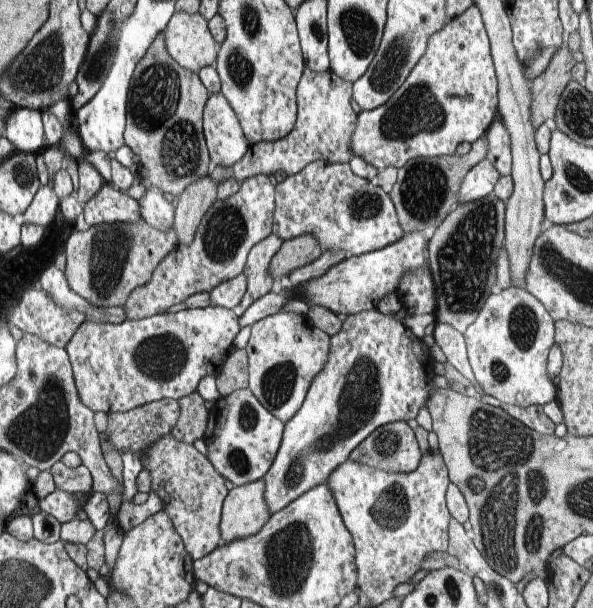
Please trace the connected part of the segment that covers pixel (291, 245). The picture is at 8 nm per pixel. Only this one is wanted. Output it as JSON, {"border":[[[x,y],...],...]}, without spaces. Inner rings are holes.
{"border":[[[302,235],[287,239],[281,244],[269,265],[269,273],[274,279],[286,280],[286,276],[295,269],[313,263],[324,249],[313,235]]]}

